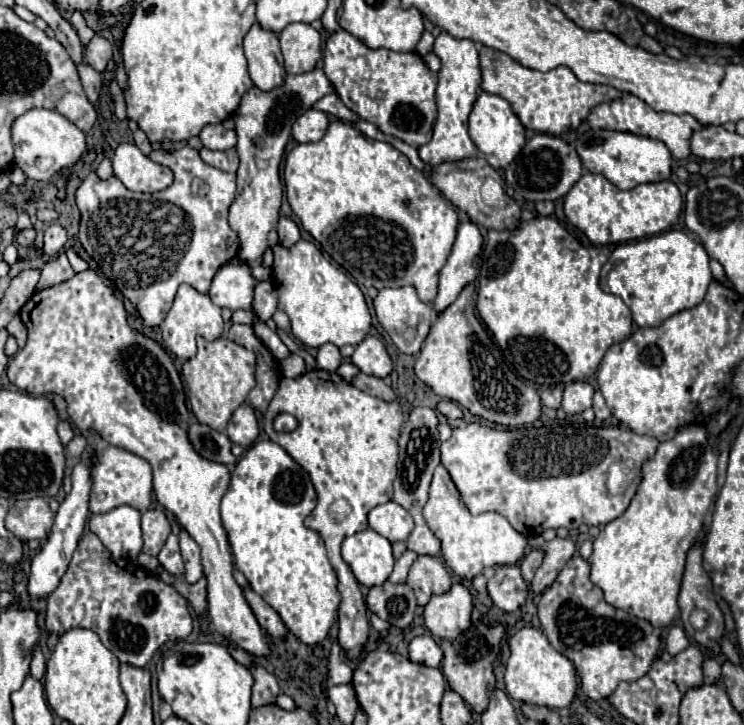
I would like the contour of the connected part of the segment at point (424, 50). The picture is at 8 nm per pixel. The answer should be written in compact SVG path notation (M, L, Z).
M424 31L414 51L416 51L420 57L424 57L424 55L428 55L428 53L432 51L432 43L434 43L434 37L432 37L428 31Z

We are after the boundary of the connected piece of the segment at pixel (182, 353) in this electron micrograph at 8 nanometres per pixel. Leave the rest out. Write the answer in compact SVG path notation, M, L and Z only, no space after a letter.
M186 283L180 285L172 309L168 311L166 319L160 323L164 345L182 361L196 355L196 337L198 335L202 335L206 341L214 341L216 337L222 335L222 327L224 327L224 321L220 315L220 307L214 305L208 295L198 293L192 285L186 285Z

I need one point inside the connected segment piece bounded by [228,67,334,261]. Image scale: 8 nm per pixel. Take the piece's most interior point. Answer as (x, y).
(264, 119)

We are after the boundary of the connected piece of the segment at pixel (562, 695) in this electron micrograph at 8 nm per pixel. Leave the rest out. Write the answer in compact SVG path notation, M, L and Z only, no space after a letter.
M524 627L508 639L508 645L510 645L510 659L506 663L504 683L510 697L522 703L544 705L550 709L566 709L572 705L578 689L574 665L548 643L542 631L534 627Z

